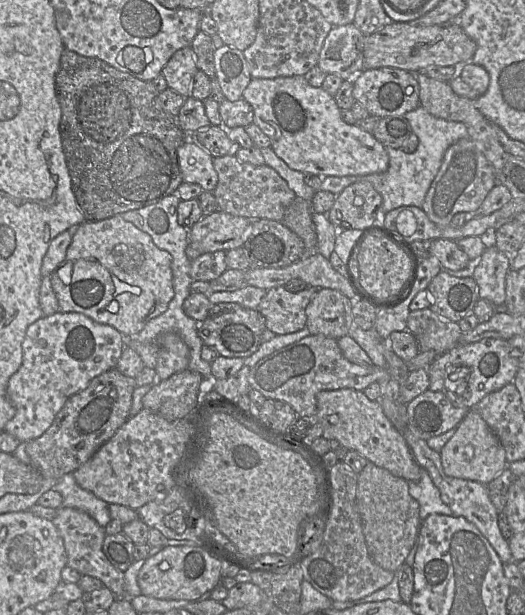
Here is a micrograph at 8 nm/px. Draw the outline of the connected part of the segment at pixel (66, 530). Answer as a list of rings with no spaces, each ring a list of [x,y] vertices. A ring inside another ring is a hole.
[[[60,507],[52,520],[63,538],[67,554],[67,565],[77,570],[81,575],[89,575],[102,581],[116,597],[125,593],[124,572],[113,566],[103,552],[105,528],[100,526],[88,513],[76,509]]]

